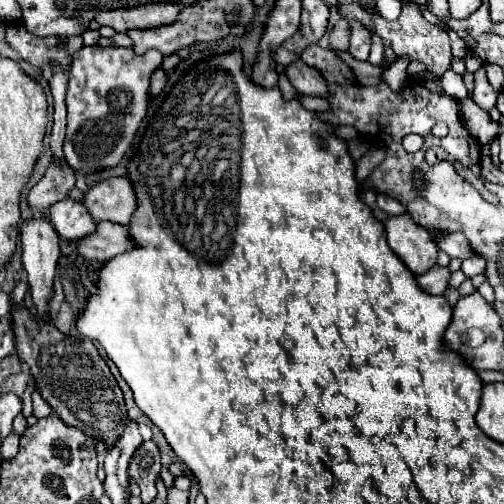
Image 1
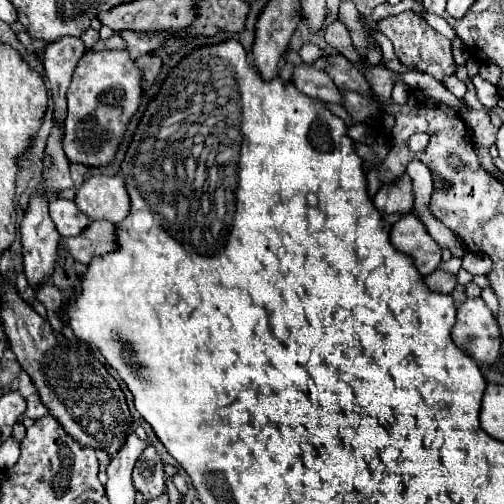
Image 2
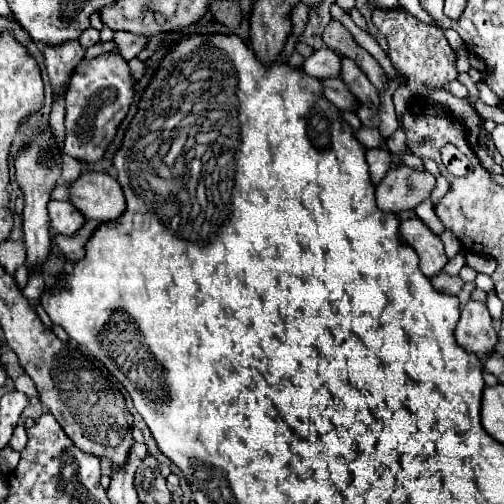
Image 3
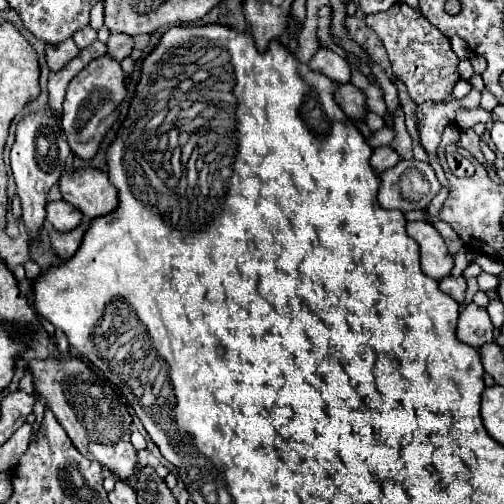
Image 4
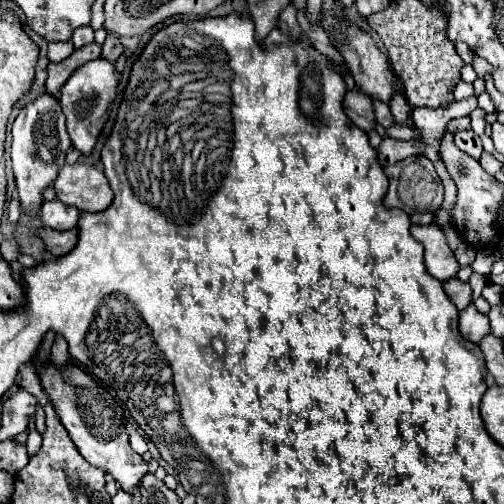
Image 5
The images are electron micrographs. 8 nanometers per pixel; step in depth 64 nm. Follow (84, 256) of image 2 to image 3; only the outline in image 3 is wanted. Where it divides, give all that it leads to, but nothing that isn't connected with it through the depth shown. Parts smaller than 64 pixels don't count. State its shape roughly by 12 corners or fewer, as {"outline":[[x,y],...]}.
{"outline":[[86,220],[76,236],[54,236],[68,260],[84,258],[84,246],[100,224]]}

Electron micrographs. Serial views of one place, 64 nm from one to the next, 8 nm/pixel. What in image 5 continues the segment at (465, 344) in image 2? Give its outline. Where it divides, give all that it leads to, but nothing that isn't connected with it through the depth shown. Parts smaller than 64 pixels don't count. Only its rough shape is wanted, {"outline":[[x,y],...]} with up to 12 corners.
{"outline":[[474,304],[460,312],[460,334],[478,344],[490,334],[488,316]]}

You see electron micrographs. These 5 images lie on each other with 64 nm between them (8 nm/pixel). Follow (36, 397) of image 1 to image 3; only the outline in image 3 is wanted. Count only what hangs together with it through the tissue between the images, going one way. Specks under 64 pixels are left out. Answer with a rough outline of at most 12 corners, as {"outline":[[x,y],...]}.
{"outline":[[37,396],[30,399],[22,418],[37,420],[42,414],[42,403]]}

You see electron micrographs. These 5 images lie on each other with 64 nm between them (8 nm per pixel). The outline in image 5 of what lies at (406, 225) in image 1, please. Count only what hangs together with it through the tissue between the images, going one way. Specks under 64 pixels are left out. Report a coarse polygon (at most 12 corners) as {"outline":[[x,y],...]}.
{"outline":[[412,224],[430,276],[444,282],[458,262],[436,224]]}

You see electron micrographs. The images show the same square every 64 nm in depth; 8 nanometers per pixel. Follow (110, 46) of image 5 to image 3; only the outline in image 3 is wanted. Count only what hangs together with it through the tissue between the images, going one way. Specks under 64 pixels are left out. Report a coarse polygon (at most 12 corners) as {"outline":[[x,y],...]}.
{"outline":[[116,32],[118,54],[126,60],[136,58],[144,50],[148,36]]}

